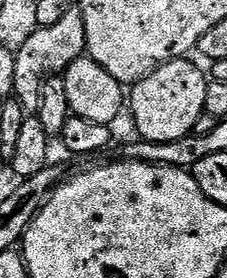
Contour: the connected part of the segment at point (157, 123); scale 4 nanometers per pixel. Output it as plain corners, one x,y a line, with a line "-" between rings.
188,58
172,59
171,62
163,64
159,69
155,69
150,75
132,84
131,87
131,111
133,107
133,123
137,126
137,135
142,140
153,143
167,143
179,141
186,138
198,130
205,112
205,102
207,101
207,91
210,84
208,78
196,67
189,63

